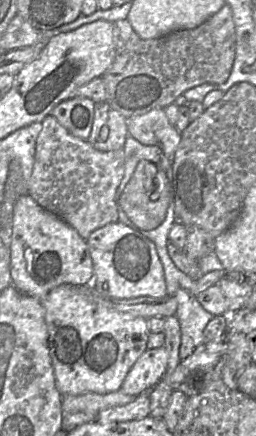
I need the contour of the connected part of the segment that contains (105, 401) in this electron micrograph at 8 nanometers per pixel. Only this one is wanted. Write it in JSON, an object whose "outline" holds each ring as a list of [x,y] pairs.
{"outline":[[[122,390],[105,394],[87,392],[78,395],[64,395],[62,410],[64,414],[76,412],[98,414],[107,408],[126,405],[134,401],[136,397],[124,393]]]}

